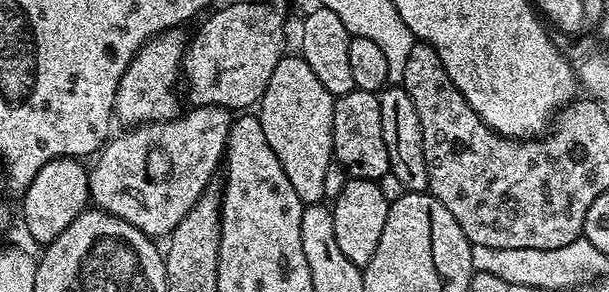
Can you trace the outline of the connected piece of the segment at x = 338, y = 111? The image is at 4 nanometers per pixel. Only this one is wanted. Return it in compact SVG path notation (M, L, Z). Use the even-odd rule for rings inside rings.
M355 89L335 98L332 141L336 163L349 175L349 178L376 181L390 171L388 145L384 145L380 98L375 92Z

